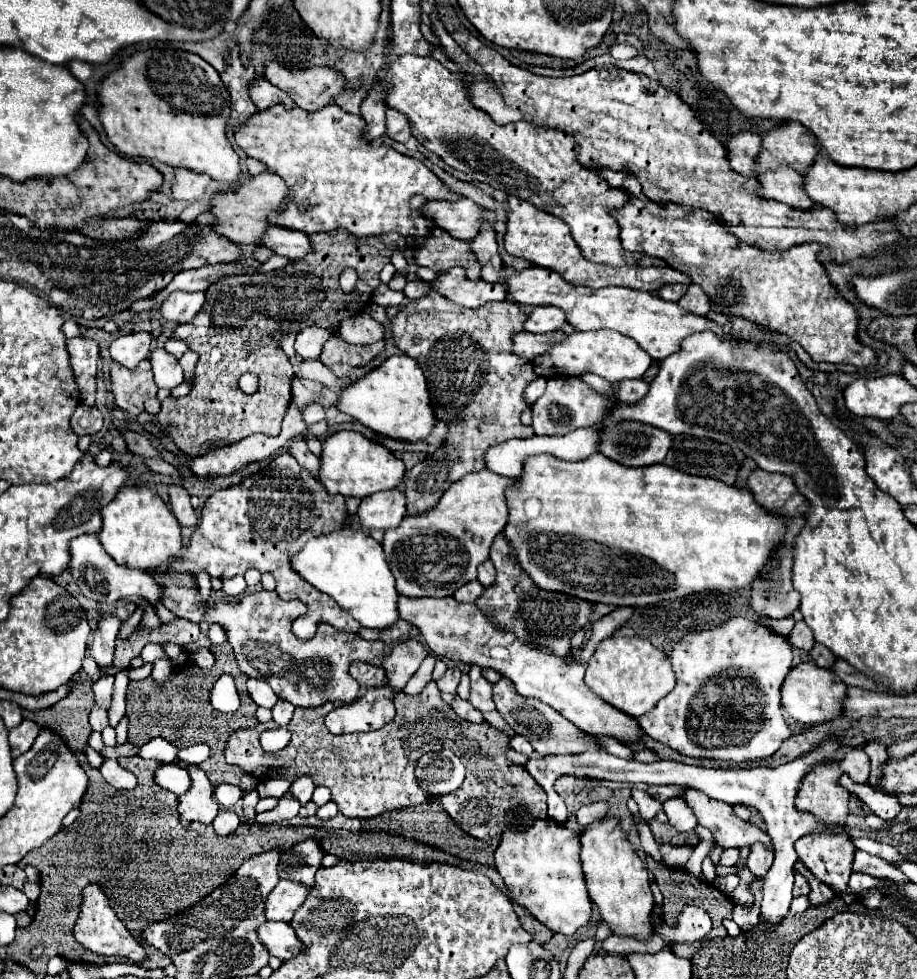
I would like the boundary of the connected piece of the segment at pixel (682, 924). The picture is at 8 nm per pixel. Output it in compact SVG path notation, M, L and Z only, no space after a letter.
M687 905L679 915L677 927L659 923L655 931L661 933L665 947L671 947L675 941L701 941L711 931L711 919L703 909Z

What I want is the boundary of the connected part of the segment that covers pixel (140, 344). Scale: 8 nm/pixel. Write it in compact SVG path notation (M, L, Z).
M139 331L117 337L111 343L109 351L113 361L121 363L127 369L133 369L139 361L149 357L149 347L151 347L151 335L147 331Z

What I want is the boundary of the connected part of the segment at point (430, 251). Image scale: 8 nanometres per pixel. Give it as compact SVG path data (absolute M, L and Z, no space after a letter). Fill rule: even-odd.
M433 227L431 237L419 239L413 247L413 261L419 267L433 271L445 271L451 267L465 267L469 279L481 277L475 253L471 253L467 241L453 239L447 231Z

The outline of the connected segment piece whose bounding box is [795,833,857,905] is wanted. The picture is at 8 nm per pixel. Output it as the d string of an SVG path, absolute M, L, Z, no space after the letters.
M819 833L801 837L795 851L805 867L851 905L857 897L849 891L849 875L855 859L855 847L847 835Z

